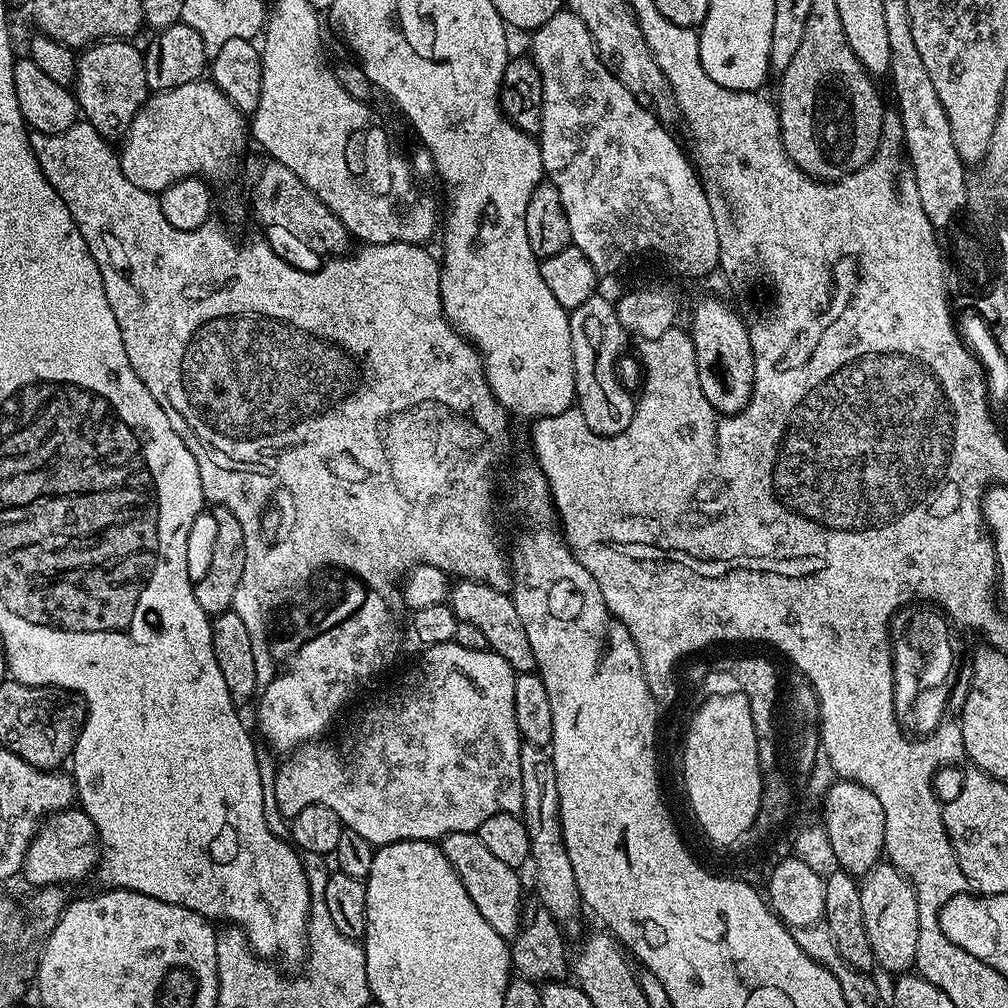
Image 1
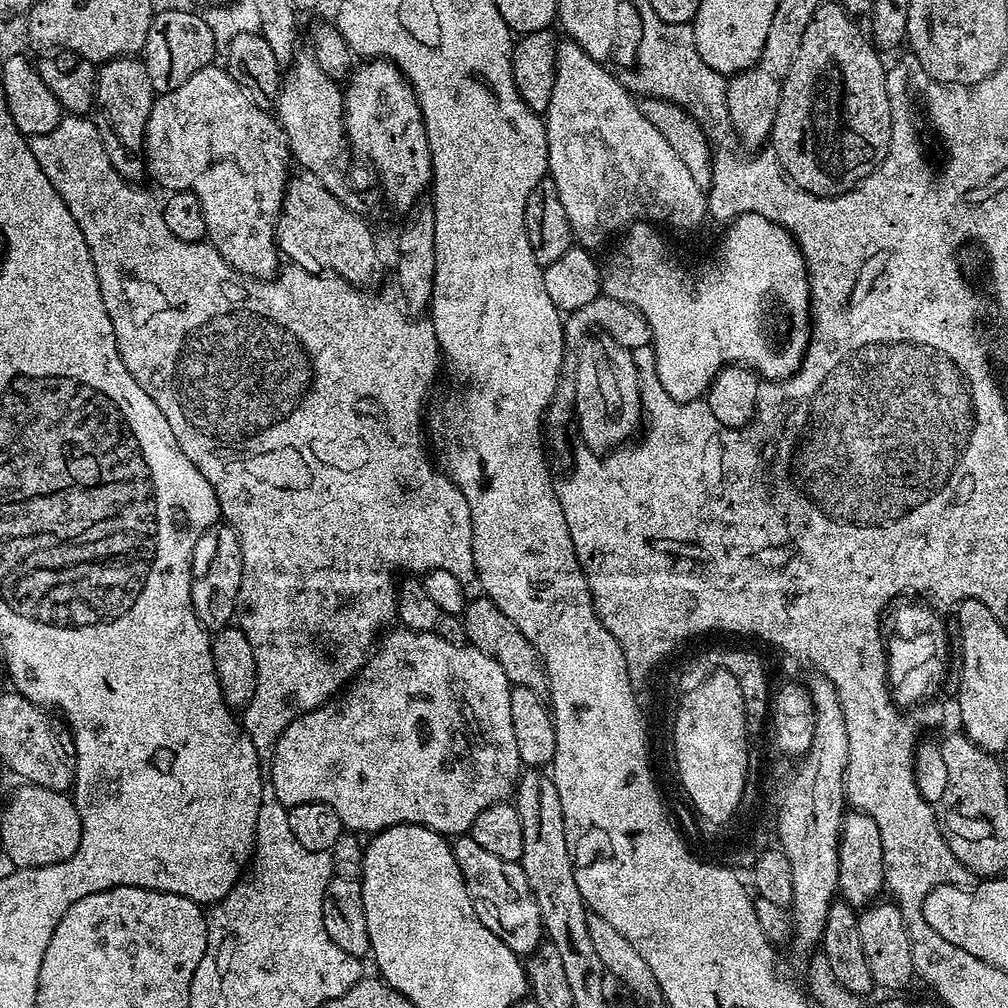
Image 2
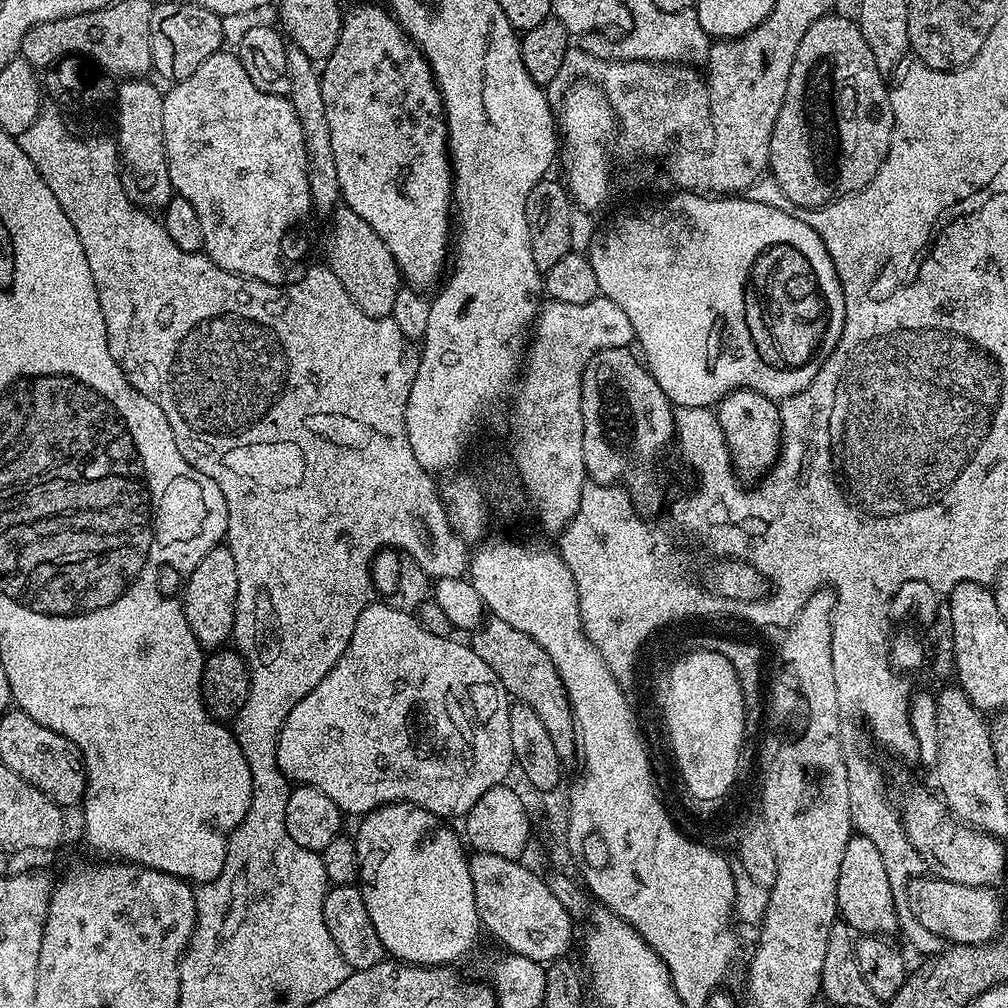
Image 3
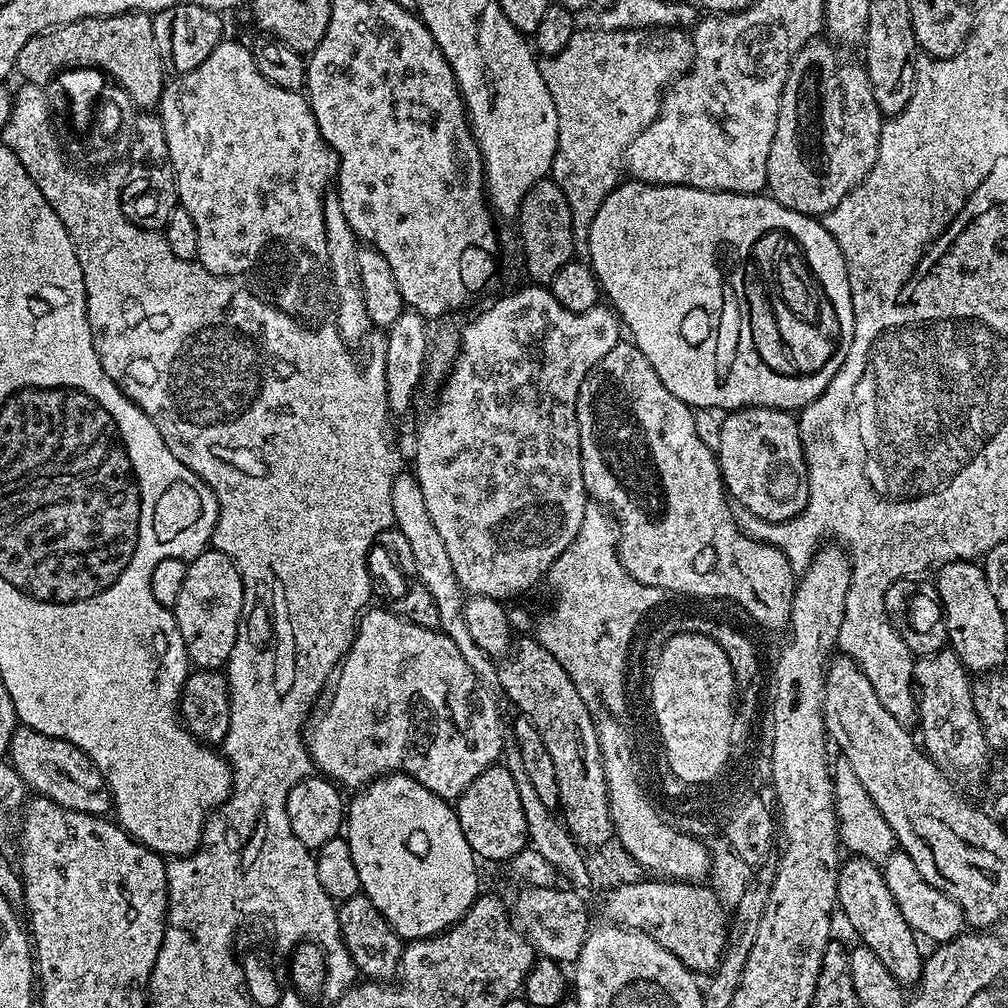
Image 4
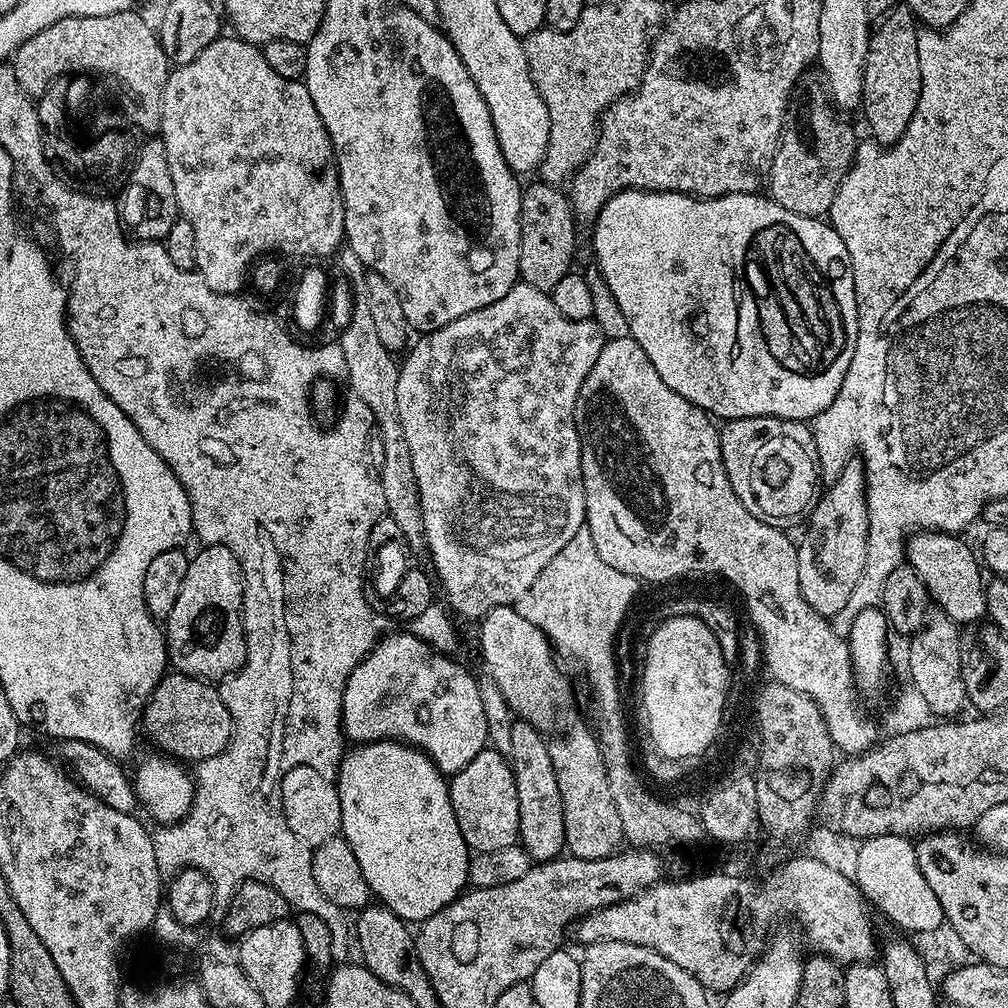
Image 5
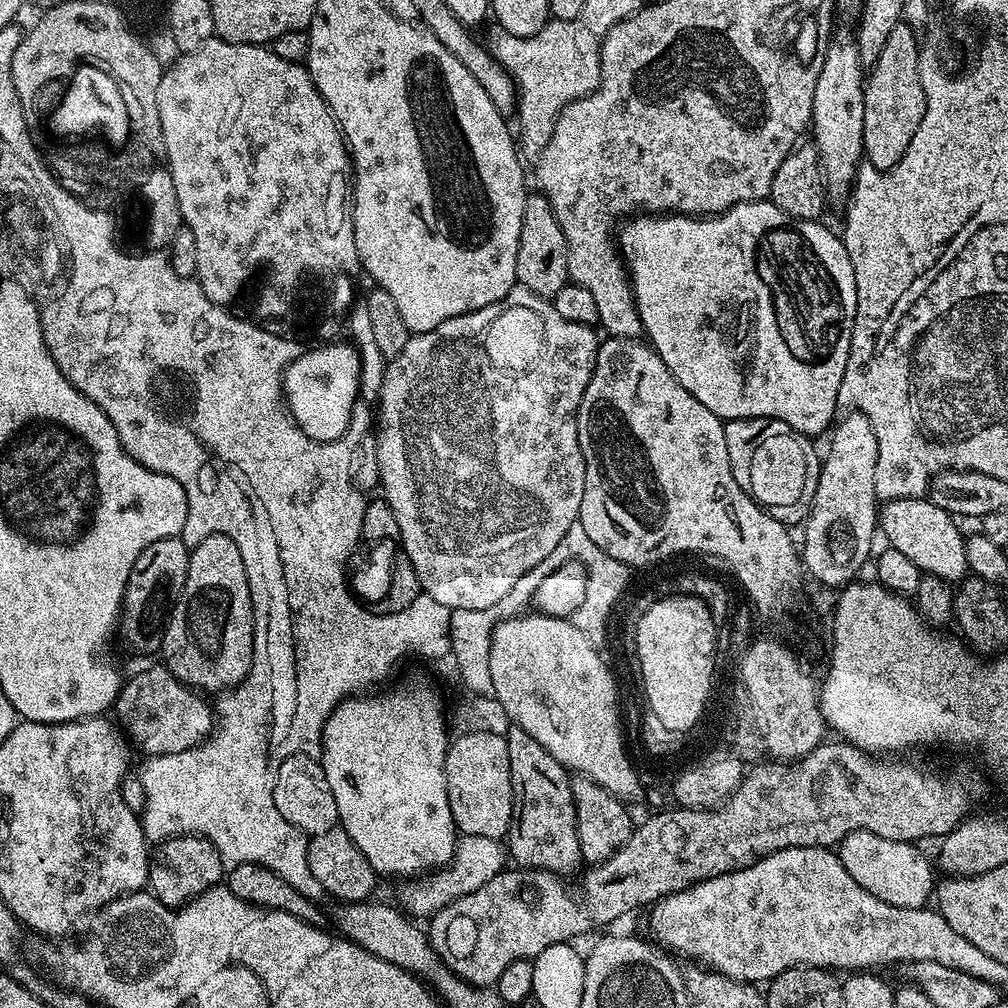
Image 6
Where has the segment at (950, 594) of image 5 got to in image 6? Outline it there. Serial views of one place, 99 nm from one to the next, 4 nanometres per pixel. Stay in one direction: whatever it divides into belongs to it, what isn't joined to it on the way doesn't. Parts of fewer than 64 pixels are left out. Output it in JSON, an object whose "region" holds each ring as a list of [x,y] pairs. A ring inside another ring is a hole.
{"region":[[[912,497],[910,499],[890,500],[887,501],[879,509],[878,512],[878,528],[885,536],[887,547],[906,554],[906,558],[910,558],[910,562],[914,562],[914,566],[920,568],[921,573],[929,576],[937,576],[949,582],[959,582],[969,575],[968,563],[966,562],[966,539],[965,533],[960,533],[957,521],[949,512],[942,510],[931,499]]]}

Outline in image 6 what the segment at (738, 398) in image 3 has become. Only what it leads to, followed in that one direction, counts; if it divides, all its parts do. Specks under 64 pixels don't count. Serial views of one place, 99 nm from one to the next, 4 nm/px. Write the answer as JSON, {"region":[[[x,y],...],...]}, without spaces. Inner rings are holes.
{"region":[[[759,416],[739,421],[737,425],[725,423],[726,450],[730,454],[730,470],[746,494],[771,516],[789,526],[799,525],[807,517],[814,502],[814,490],[818,490],[821,457],[811,439],[794,430],[786,422]]]}

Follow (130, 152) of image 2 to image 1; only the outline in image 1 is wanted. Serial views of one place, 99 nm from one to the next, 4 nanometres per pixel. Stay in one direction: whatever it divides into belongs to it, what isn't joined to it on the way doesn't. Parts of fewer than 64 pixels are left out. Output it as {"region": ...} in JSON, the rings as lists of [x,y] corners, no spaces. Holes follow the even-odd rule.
{"region":[[[109,38],[88,45],[79,53],[76,61],[74,95],[83,119],[92,124],[100,136],[105,138],[123,137],[127,133],[130,122],[136,117],[138,110],[150,95],[144,69],[144,52],[141,49],[136,49],[132,42],[124,38]]]}

